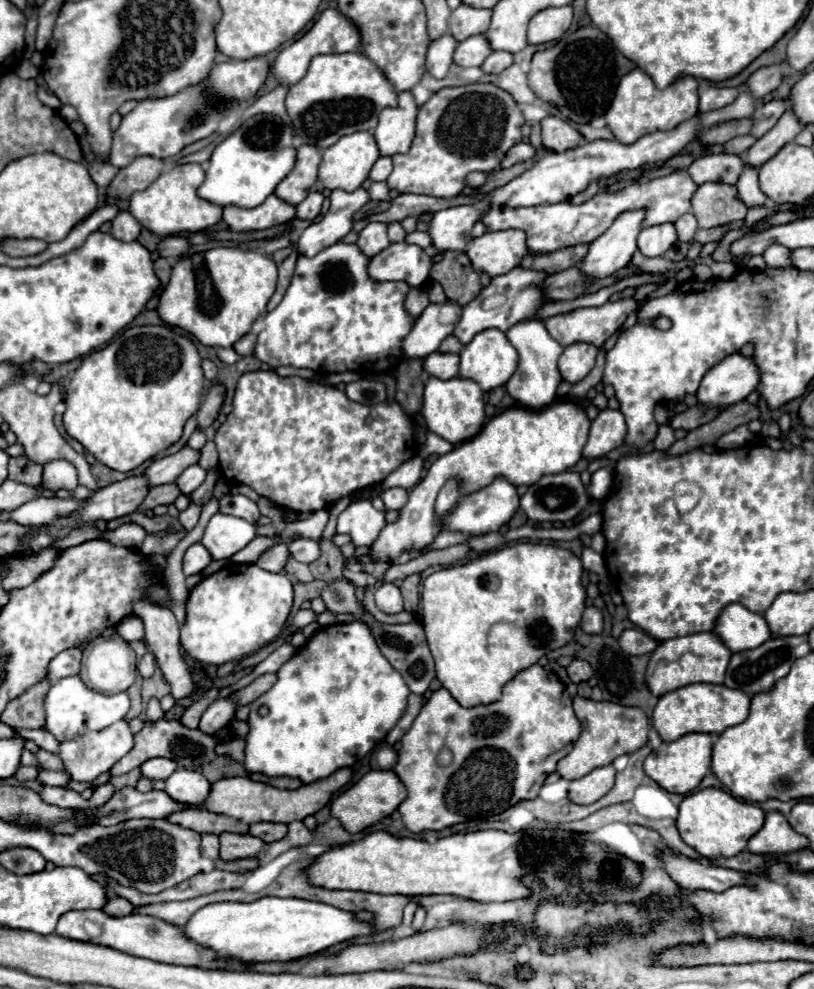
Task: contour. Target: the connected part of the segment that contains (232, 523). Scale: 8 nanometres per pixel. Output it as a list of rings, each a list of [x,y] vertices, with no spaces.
[[[216,513],[208,521],[200,543],[208,549],[212,561],[220,561],[244,549],[254,537],[256,537],[256,527],[252,523],[240,521],[240,517]]]

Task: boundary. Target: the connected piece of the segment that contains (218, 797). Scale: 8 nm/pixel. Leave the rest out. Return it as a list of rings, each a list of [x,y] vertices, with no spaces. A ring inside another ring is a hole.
[[[344,767],[332,773],[326,779],[314,781],[310,785],[302,785],[294,791],[280,791],[272,785],[250,781],[248,777],[226,777],[212,785],[212,791],[204,803],[204,809],[230,815],[234,819],[240,819],[244,823],[258,823],[258,821],[272,821],[272,823],[292,823],[292,821],[304,821],[308,815],[318,813],[336,791],[340,791],[352,777],[352,769]]]

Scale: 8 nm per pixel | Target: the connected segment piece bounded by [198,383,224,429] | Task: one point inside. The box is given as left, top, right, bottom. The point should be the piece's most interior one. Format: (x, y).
(209, 410)

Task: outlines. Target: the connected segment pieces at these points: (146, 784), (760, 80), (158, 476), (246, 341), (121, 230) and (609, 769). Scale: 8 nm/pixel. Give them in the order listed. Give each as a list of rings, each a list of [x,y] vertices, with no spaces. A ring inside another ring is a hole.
[[[142,777],[142,779],[138,781],[136,789],[142,791],[142,793],[148,793],[148,791],[162,791],[162,789],[164,789],[164,783],[162,783],[162,781],[150,781],[150,779]]]
[[[768,65],[768,67],[760,67],[756,73],[752,73],[750,79],[746,81],[746,87],[752,91],[752,95],[756,99],[760,99],[760,97],[772,93],[774,89],[778,89],[782,81],[784,81],[782,65]]]
[[[182,447],[178,453],[162,457],[152,461],[152,465],[144,471],[144,477],[148,479],[150,487],[156,485],[166,485],[166,483],[174,483],[178,479],[178,475],[194,465],[198,461],[198,451],[190,449],[190,447]]]
[[[248,333],[234,345],[234,349],[241,356],[253,355],[256,340],[255,334]]]
[[[120,211],[114,219],[112,219],[112,235],[116,239],[122,239],[122,241],[134,241],[138,239],[140,235],[140,223],[128,213],[128,211]]]
[[[612,765],[598,767],[594,771],[590,771],[588,775],[580,777],[576,781],[570,781],[568,799],[576,805],[590,805],[612,789],[614,777],[616,777],[616,769]]]

